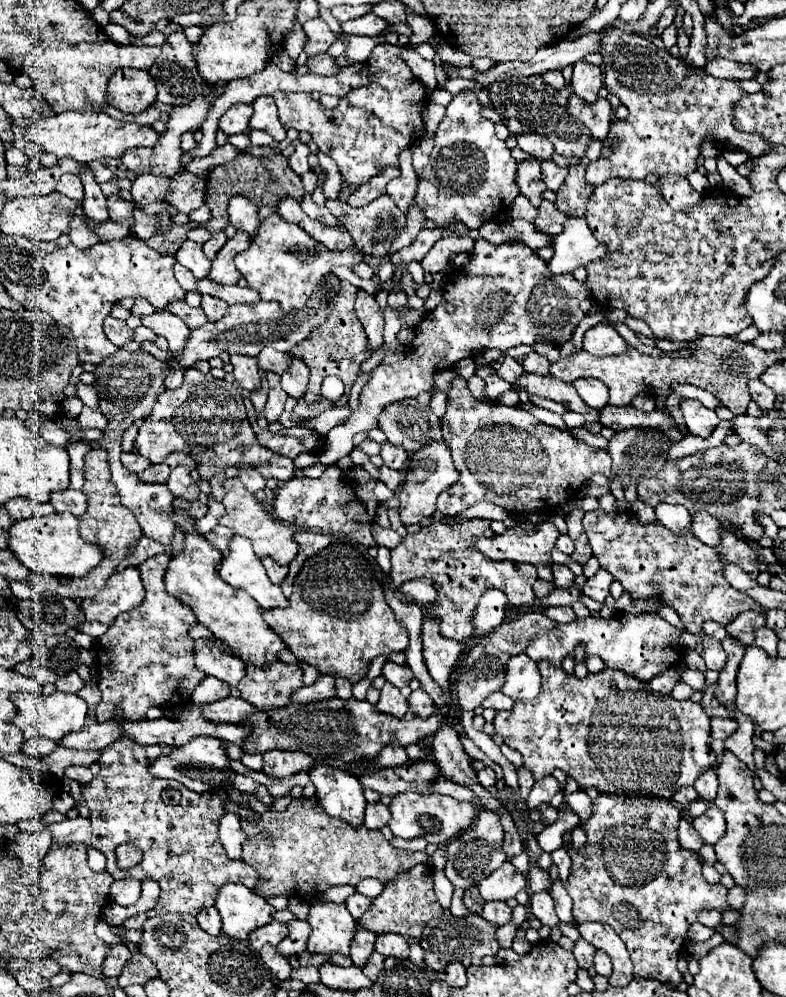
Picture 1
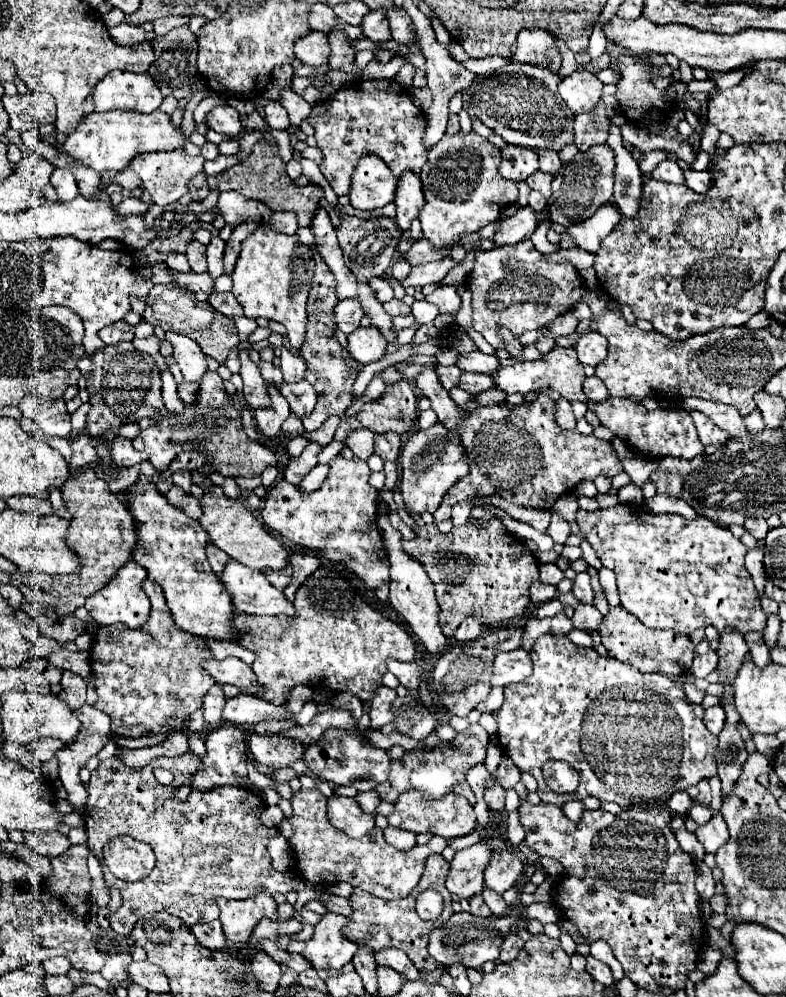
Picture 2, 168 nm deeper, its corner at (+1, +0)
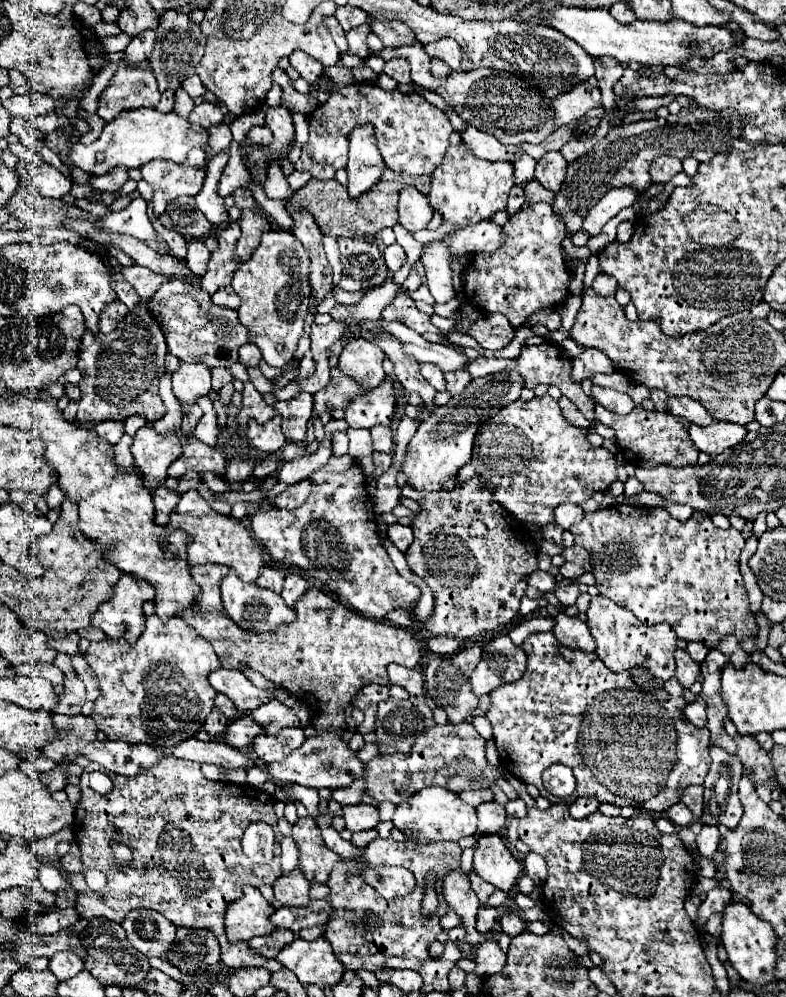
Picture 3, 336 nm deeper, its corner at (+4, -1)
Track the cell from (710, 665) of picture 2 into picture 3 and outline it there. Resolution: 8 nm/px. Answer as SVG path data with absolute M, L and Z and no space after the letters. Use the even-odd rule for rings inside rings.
M676 650L676 680L682 684L682 688L690 688L696 682L696 676L700 674L700 664L696 664L686 650Z

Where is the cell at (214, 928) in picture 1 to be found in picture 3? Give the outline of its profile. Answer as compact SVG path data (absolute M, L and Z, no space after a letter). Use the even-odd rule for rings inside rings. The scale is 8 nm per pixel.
M178 928L176 930L176 940L168 950L168 962L176 966L180 972L206 972L212 970L210 966L220 964L220 946L218 940L210 930L188 930L188 928Z

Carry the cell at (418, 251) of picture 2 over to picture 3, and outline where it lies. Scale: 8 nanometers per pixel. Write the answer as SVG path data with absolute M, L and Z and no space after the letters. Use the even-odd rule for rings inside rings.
M400 244L388 246L388 248L384 250L384 260L386 260L386 264L388 264L388 268L390 268L392 272L400 270L402 264L404 264L404 250L402 250L402 246L400 246Z

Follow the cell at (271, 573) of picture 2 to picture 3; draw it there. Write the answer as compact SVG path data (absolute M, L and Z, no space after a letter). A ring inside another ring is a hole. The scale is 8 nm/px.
M264 570L264 572L260 572L260 578L256 578L256 584L260 588L270 588L280 594L284 578L286 578L284 570Z

